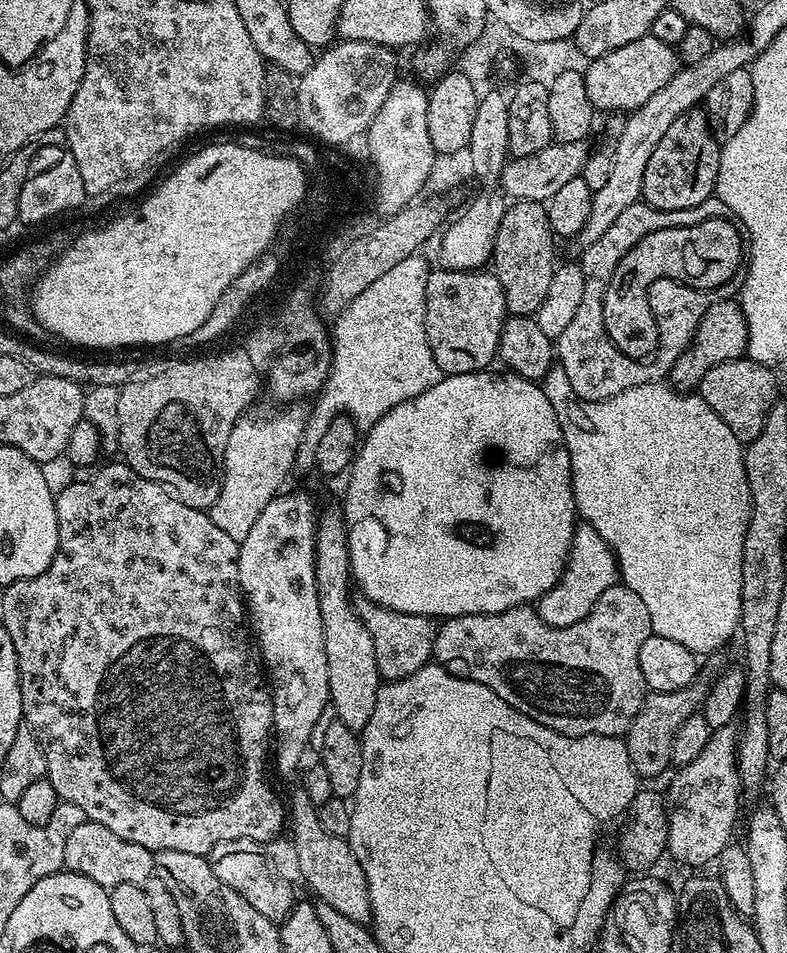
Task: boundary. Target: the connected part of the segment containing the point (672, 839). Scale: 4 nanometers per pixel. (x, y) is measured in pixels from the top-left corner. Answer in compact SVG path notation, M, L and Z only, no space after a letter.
M735 723L715 729L706 744L706 750L689 764L675 769L676 777L668 784L667 855L680 864L689 864L692 870L700 870L703 864L719 861L722 850L733 843L732 831L740 816L740 771L736 769L736 745L738 728Z

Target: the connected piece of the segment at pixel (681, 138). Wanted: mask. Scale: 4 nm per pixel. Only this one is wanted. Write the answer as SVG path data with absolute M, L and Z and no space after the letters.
M703 107L691 108L674 118L670 130L666 130L662 142L654 146L654 154L650 154L646 178L642 178L643 203L669 212L693 208L709 199L716 190L721 147L721 141L708 124L708 114Z

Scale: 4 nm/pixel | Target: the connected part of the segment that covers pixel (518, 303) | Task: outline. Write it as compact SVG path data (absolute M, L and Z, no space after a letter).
M518 200L505 211L498 226L490 264L498 282L502 282L511 315L535 317L542 306L550 290L550 278L554 278L558 267L556 243L558 240L550 226L548 209L541 201Z

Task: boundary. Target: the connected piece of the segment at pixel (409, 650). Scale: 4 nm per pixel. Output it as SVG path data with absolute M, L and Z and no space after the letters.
M363 598L357 599L355 605L366 630L370 630L370 638L374 638L374 658L385 681L406 678L414 674L414 670L422 670L422 666L426 666L433 659L432 651L438 627L433 617L402 614L398 610L378 606L374 601Z

